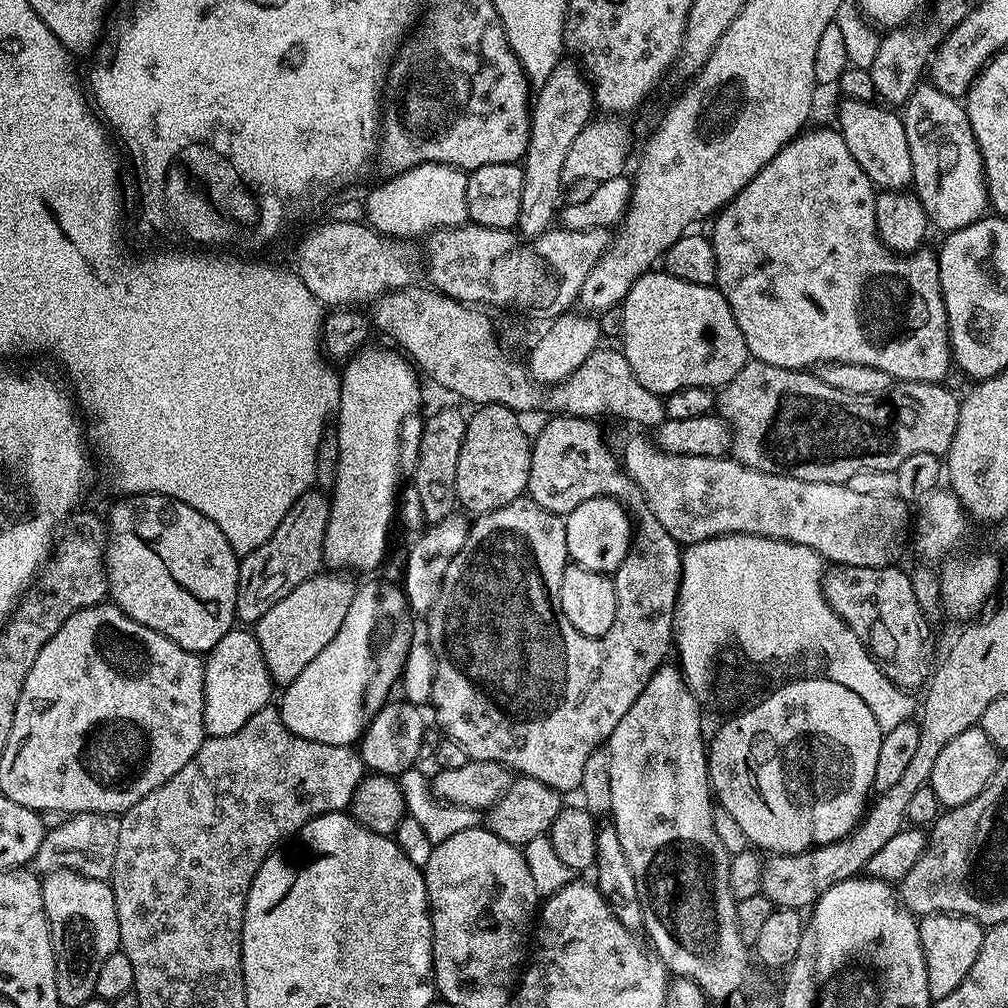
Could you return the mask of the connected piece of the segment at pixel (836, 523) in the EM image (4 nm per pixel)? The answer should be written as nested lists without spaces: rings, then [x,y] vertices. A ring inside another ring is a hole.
[[[632,436],[625,442],[622,467],[642,490],[648,511],[654,514],[654,518],[658,518],[658,522],[662,522],[666,534],[670,534],[670,538],[682,546],[697,544],[711,536],[750,534],[789,540],[798,546],[810,546],[810,550],[833,565],[887,568],[899,561],[896,559],[904,543],[907,540],[909,543],[910,508],[897,495],[858,494],[850,490],[847,484],[802,482],[802,478],[759,472],[728,456],[672,456],[669,452],[663,452],[659,444],[649,437],[648,440],[644,436]]]

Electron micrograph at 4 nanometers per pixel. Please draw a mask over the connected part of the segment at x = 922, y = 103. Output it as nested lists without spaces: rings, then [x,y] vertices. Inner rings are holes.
[[[921,82],[903,105],[902,119],[906,126],[906,142],[910,142],[910,162],[912,163],[911,187],[928,212],[928,219],[941,228],[941,233],[957,232],[974,221],[981,219],[989,211],[988,184],[984,180],[984,163],[980,157],[980,147],[976,145],[974,130],[968,121],[968,109],[957,97],[947,96],[931,82]]]

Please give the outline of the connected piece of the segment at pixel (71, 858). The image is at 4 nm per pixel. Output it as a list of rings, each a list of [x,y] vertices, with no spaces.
[[[77,812],[69,815],[57,829],[45,831],[34,857],[35,871],[47,874],[63,870],[95,880],[108,880],[112,874],[114,850],[118,850],[119,829],[120,821],[112,814]]]

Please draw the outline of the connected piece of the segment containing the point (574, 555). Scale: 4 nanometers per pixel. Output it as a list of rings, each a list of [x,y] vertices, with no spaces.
[[[615,496],[590,498],[588,501],[574,506],[574,510],[570,510],[568,515],[564,517],[564,525],[566,526],[564,550],[567,559],[580,568],[605,574],[615,574],[622,566],[622,562],[628,559],[628,550],[632,547],[634,539],[634,520],[628,509]]]

